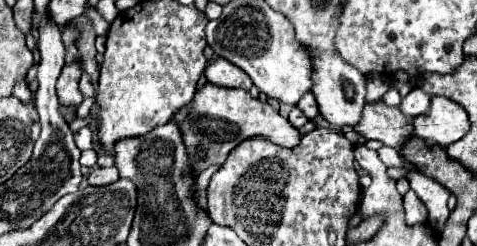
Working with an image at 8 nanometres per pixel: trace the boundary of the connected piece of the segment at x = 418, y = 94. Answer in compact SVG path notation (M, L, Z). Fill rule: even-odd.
M411 89L411 93L407 93L403 99L401 99L401 105L399 109L403 111L403 115L407 117L415 117L415 115L423 115L429 107L429 101L431 101L431 95L427 95L425 91L421 89Z

